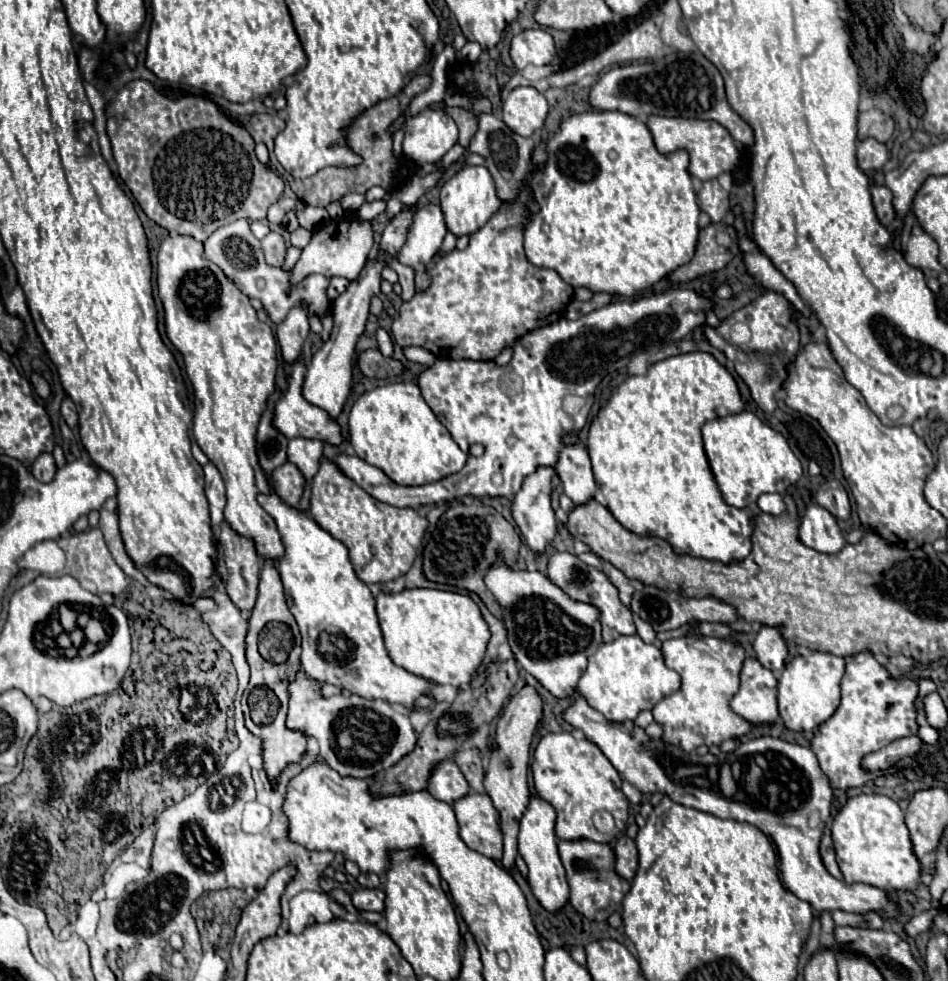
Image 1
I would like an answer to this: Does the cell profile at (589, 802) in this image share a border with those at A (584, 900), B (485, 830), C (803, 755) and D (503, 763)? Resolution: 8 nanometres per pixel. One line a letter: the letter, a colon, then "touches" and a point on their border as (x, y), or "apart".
A: touches (586, 838)
B: apart
C: touches (605, 756)
D: touches (529, 765)

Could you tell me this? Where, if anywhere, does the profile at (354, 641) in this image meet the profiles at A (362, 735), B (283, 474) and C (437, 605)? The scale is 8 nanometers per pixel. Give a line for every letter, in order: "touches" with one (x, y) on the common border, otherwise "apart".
A: touches (380, 700)
B: touches (276, 488)
C: touches (389, 654)

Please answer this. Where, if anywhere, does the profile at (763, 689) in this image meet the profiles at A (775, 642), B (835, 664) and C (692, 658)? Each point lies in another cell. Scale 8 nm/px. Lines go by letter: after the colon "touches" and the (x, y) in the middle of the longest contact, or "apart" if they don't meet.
A: touches (765, 666)
B: touches (776, 698)
C: touches (735, 694)

